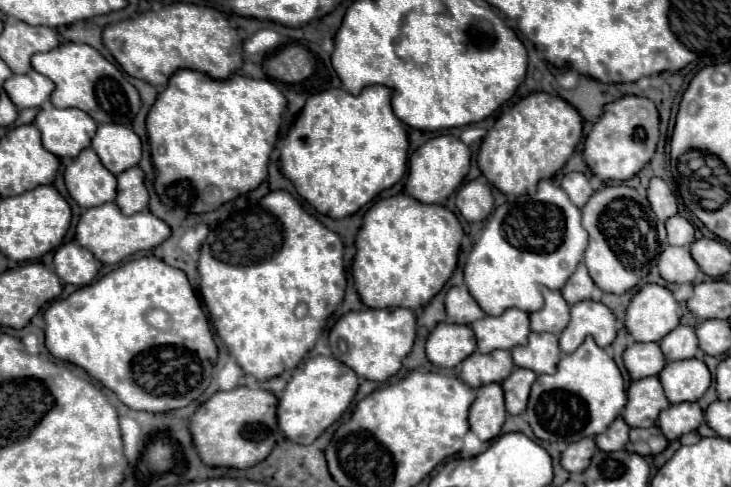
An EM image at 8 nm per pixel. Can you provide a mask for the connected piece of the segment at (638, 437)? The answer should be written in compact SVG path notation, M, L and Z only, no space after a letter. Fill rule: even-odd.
M657 426L651 428L631 428L629 432L629 444L625 446L629 452L637 452L641 456L655 456L661 450L665 450L667 438L661 434Z

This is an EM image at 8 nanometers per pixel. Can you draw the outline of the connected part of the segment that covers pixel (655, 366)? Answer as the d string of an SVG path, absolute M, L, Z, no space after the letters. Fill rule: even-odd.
M635 342L623 352L623 364L631 380L639 380L647 376L657 376L665 366L665 356L657 342L649 344Z

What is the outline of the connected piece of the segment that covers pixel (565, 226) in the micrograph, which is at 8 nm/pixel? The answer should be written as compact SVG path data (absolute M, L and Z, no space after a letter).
M541 180L537 186L537 192L531 196L511 196L505 204L497 206L491 214L491 220L487 220L481 238L475 242L467 262L465 262L465 284L473 298L477 298L477 304L485 314L497 316L503 314L507 308L519 308L525 312L537 312L543 306L541 286L559 290L577 264L583 260L587 246L587 230L581 226L581 210L569 202L569 196L561 186L557 186L553 180Z

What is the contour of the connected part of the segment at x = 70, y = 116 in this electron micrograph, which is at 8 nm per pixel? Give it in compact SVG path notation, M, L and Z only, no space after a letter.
M45 106L39 110L33 124L41 132L43 146L57 158L75 158L83 148L89 146L97 124L79 108L53 108Z

